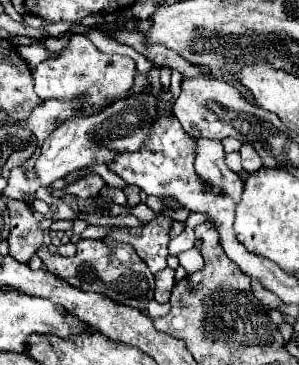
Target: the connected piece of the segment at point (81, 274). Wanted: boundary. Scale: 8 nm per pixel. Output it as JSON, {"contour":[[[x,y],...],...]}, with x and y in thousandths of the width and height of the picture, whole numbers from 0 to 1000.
{"contour":[[[261,658],[254,696],[241,707],[167,696],[154,674],[134,674],[120,696],[174,751],[221,767],[234,784],[261,795],[328,800],[381,827],[401,827],[462,849],[488,849],[495,827],[515,816],[515,751],[462,707],[462,696],[448,696],[448,685],[435,685],[435,674],[421,668],[355,674],[341,658]]]}

